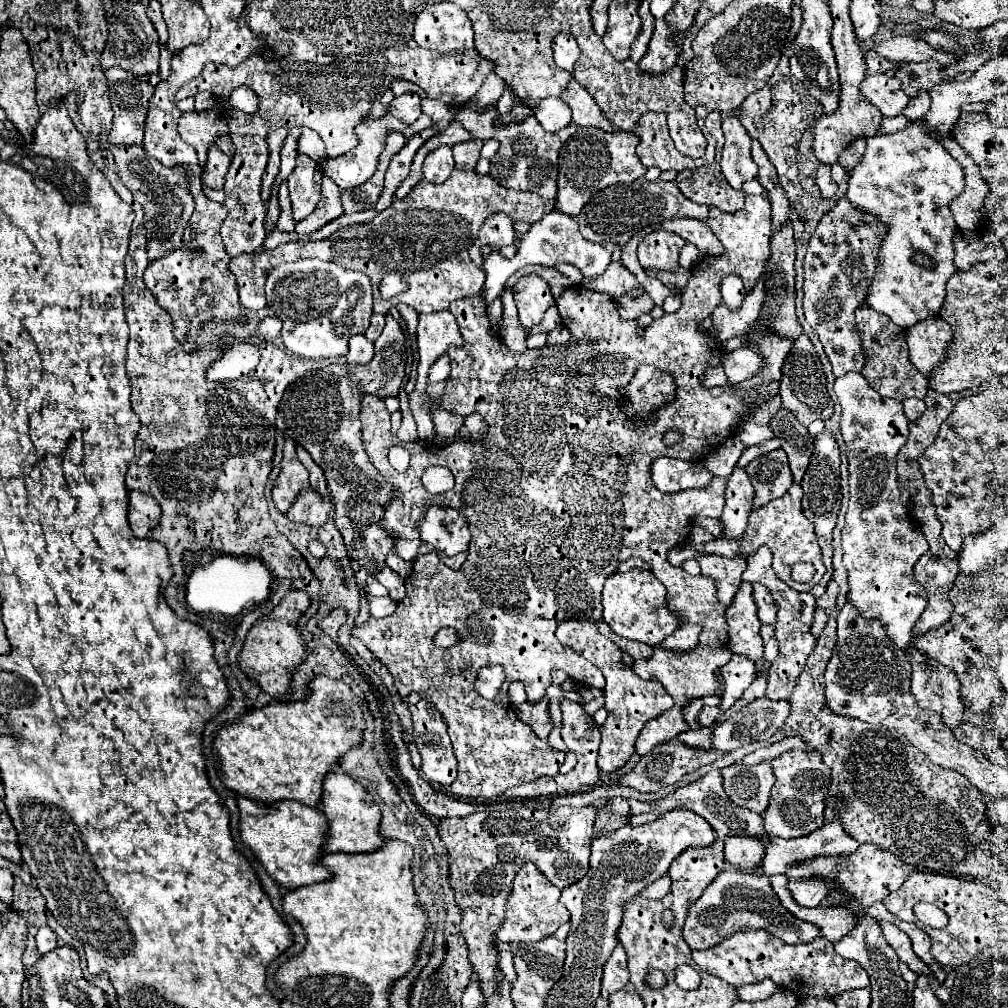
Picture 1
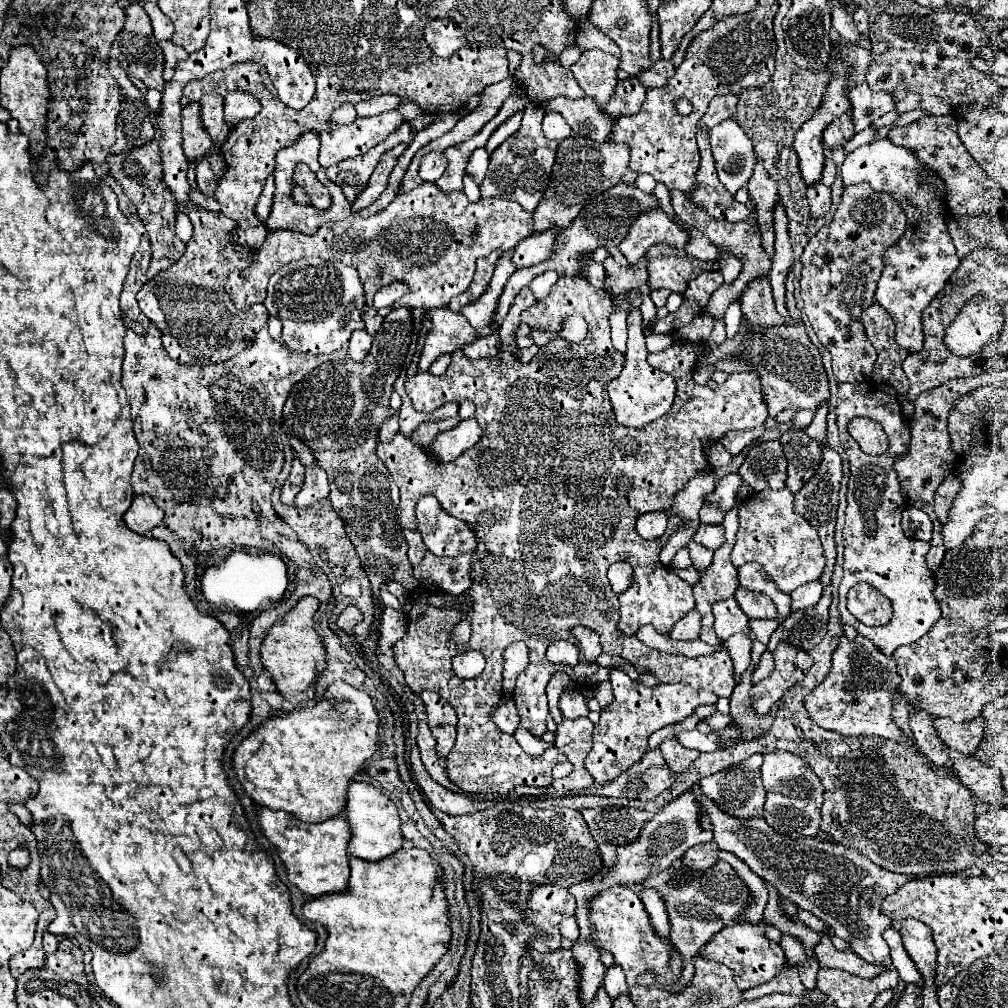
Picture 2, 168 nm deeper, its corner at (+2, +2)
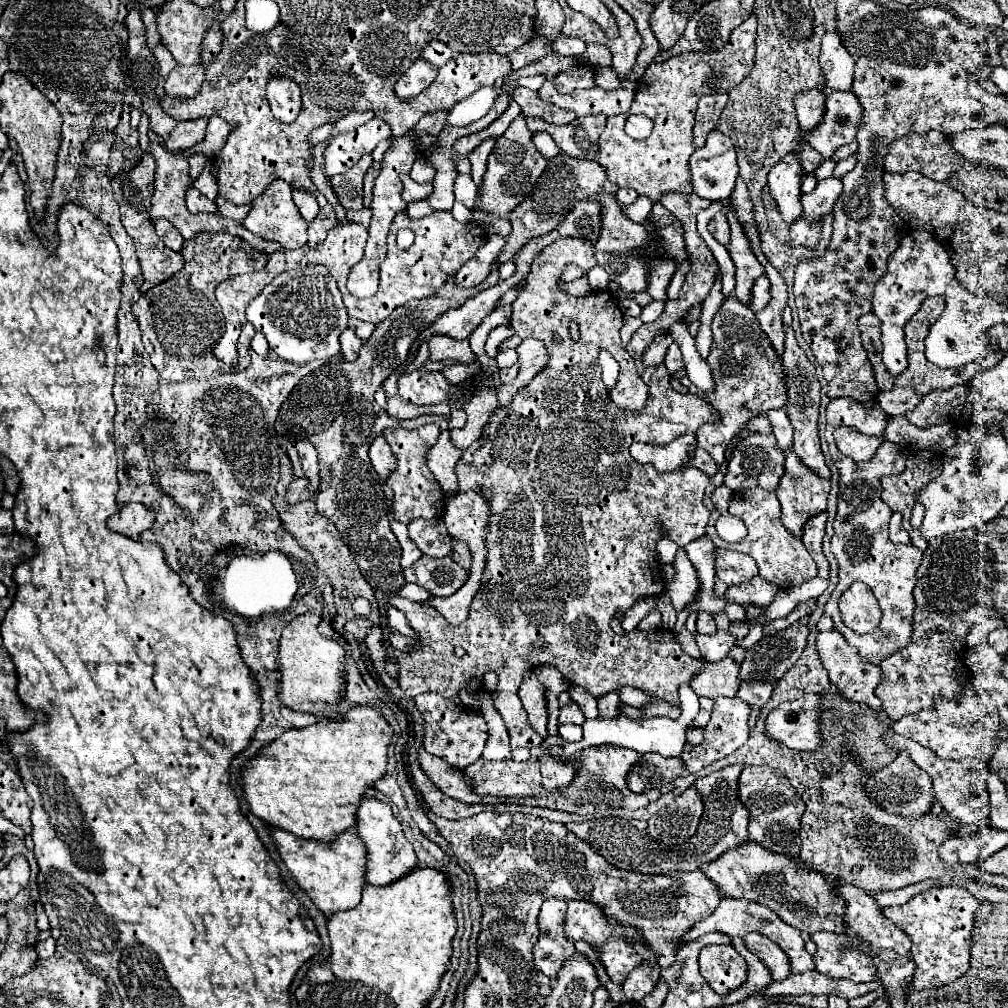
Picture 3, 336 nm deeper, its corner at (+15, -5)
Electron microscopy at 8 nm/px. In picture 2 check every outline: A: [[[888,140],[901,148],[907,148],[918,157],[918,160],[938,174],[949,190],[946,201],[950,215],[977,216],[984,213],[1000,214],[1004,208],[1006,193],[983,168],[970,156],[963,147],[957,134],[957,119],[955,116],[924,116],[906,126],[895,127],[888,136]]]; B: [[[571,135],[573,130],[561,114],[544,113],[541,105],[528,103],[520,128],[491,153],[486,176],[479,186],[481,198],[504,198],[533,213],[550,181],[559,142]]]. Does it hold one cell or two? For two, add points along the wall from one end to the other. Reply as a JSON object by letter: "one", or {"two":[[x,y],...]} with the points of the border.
{"A":"one","B":{"two":[[544,113],[541,122],[542,132],[558,143]]}}

